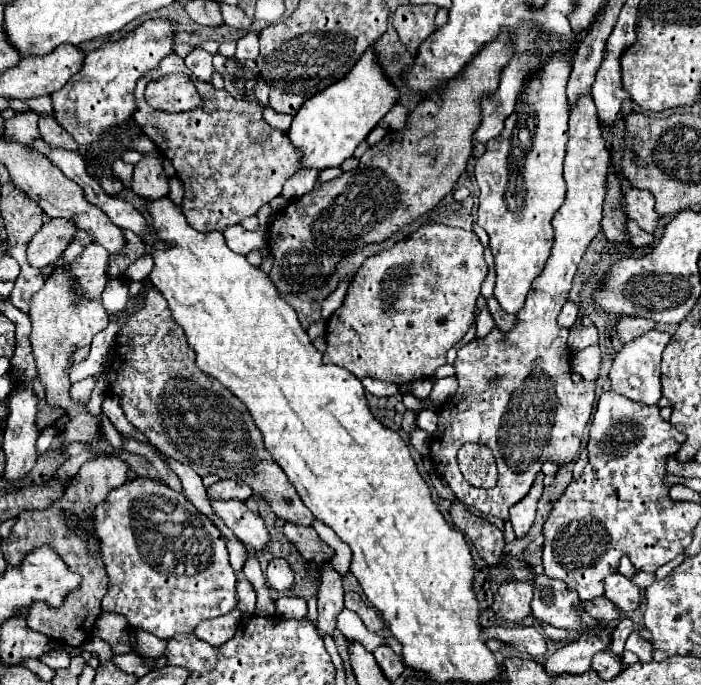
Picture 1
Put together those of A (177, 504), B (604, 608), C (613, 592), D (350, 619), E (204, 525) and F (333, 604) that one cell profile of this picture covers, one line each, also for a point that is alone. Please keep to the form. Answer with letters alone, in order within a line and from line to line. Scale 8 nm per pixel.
A E
B
C
D
F

